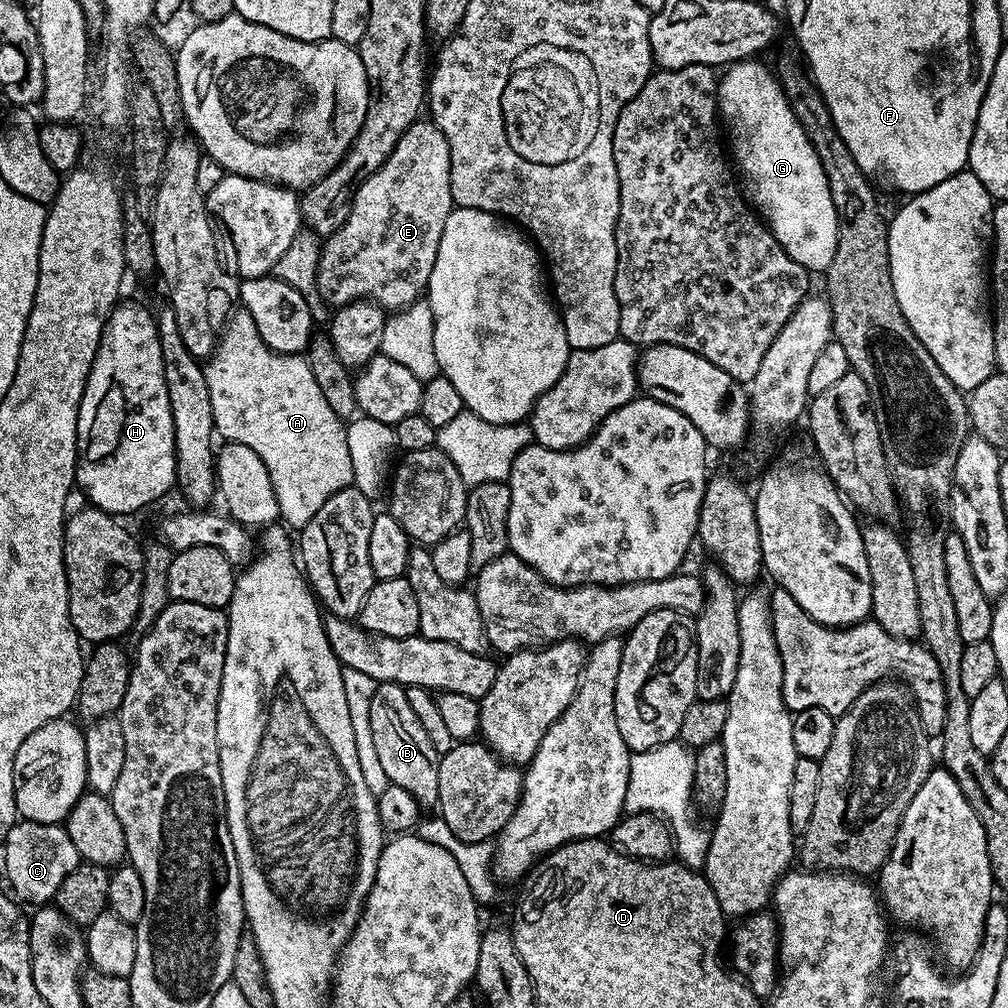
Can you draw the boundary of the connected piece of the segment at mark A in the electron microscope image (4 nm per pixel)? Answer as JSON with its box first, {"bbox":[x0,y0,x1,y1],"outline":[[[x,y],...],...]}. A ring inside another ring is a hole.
{"bbox":[204,311,352,530],"outline":[[[233,311],[228,317],[216,349],[204,364],[210,407],[214,409],[215,435],[224,442],[244,443],[254,450],[254,454],[258,454],[258,458],[262,458],[262,462],[266,462],[266,470],[278,500],[280,520],[287,527],[302,530],[327,498],[352,484],[348,429],[345,421],[326,402],[307,359],[300,354],[275,352],[268,347],[260,337],[251,311],[240,311]]]}

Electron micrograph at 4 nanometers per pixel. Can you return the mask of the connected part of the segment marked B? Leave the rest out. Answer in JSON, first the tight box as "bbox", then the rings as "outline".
{"bbox":[370,683,441,809],"outline":[[[377,683],[374,698],[370,698],[370,734],[378,754],[378,763],[386,770],[389,784],[402,786],[420,803],[421,809],[433,807],[438,798],[438,766],[441,753],[434,750],[434,742],[422,730],[422,722],[414,715],[410,701],[406,698],[403,684]]]}

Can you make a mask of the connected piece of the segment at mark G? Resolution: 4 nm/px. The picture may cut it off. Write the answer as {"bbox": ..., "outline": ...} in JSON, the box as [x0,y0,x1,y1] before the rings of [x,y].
{"bbox":[716,58,838,273],"outline":[[[756,58],[739,60],[723,69],[716,85],[716,106],[719,119],[726,129],[726,136],[732,139],[730,156],[738,169],[742,181],[742,192],[749,205],[768,225],[774,238],[809,273],[823,273],[834,258],[838,242],[838,214],[834,210],[834,198],[830,198],[833,185],[828,181],[828,172],[820,161],[814,145],[808,141],[808,132],[796,117],[793,101],[786,98],[780,81],[771,67],[768,68]]]}

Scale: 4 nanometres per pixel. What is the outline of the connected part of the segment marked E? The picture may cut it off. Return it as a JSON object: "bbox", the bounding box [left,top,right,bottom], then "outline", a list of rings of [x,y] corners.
{"bbox":[317,119,453,310],"outline":[[[417,119],[398,138],[398,146],[394,146],[390,158],[360,183],[343,226],[323,241],[317,286],[324,303],[341,306],[355,300],[373,300],[385,310],[399,310],[417,303],[427,293],[430,270],[434,270],[434,258],[438,258],[438,242],[442,242],[442,230],[446,230],[446,218],[450,218],[453,207],[446,134],[431,119]]]}

